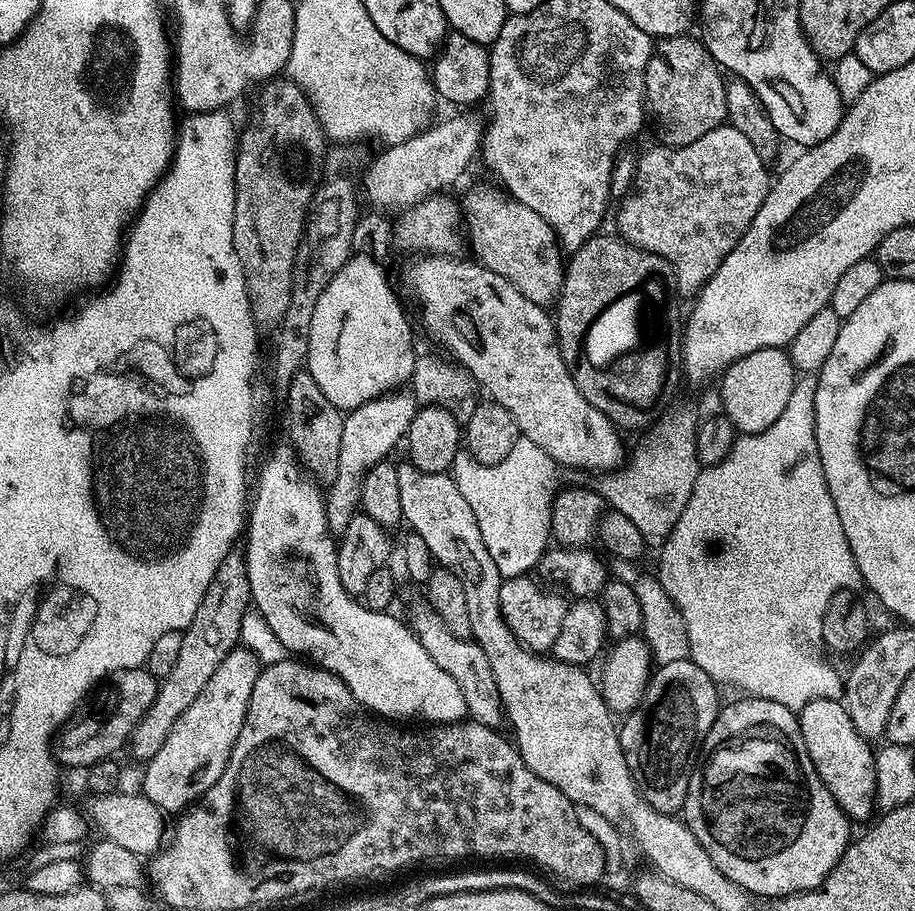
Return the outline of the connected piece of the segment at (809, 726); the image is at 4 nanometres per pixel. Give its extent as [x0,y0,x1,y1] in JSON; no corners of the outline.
[798,700,876,821]

